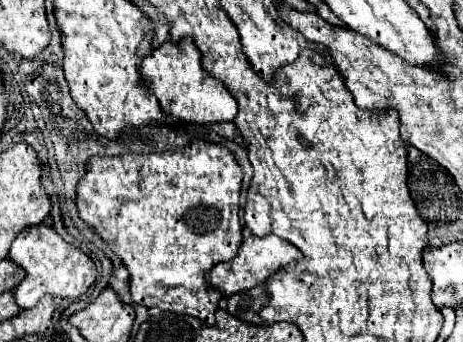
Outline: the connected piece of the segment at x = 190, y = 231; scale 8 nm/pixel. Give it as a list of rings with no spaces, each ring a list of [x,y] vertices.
[[[194,139],[180,149],[90,157],[86,173],[76,185],[76,207],[80,219],[124,261],[130,273],[130,295],[136,305],[192,315],[212,325],[222,295],[212,289],[208,273],[216,263],[232,261],[242,243],[240,185],[242,167],[226,147]]]

